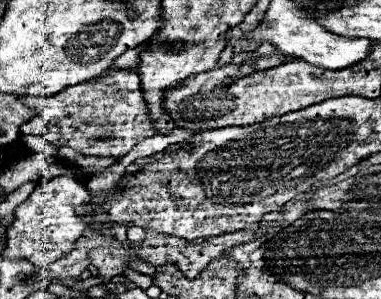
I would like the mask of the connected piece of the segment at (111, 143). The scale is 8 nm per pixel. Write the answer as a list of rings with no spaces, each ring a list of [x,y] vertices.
[[[108,71],[108,75],[96,79],[96,83],[72,85],[52,97],[24,97],[24,103],[28,103],[36,115],[20,127],[22,133],[38,136],[40,132],[52,145],[68,145],[86,155],[120,159],[138,141],[156,133],[142,97],[138,73]]]

